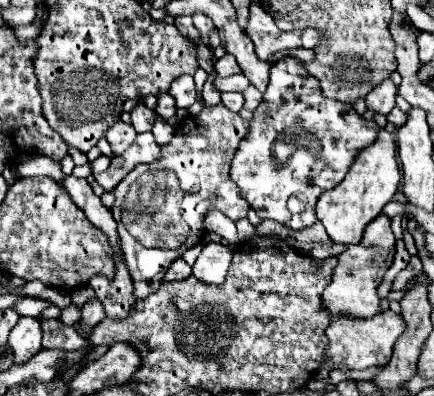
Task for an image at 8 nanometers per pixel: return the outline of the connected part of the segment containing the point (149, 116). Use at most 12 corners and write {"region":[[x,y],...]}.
{"region":[[142,100],[130,112],[136,132],[152,130],[156,120]]}

